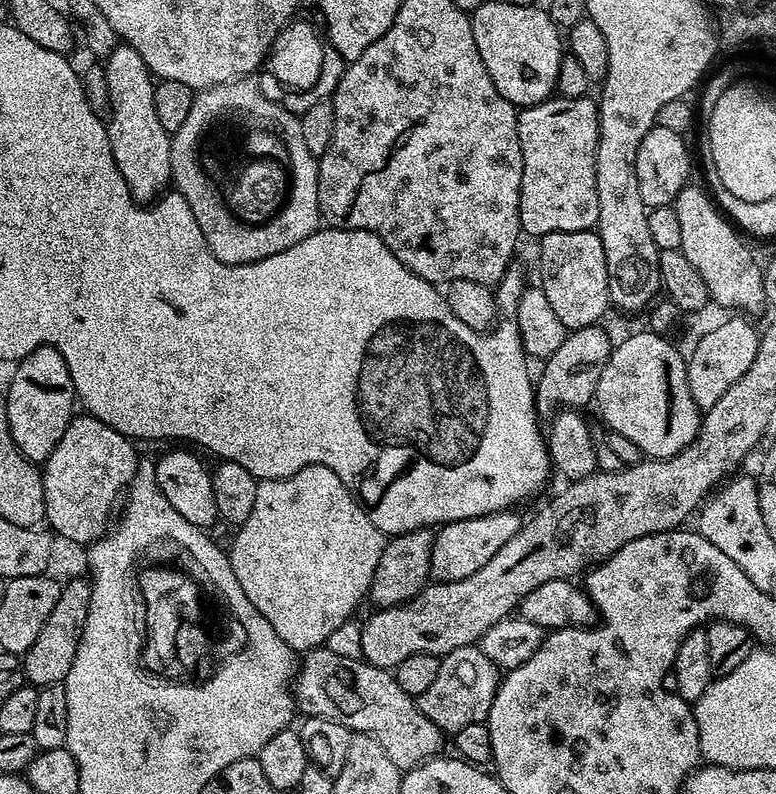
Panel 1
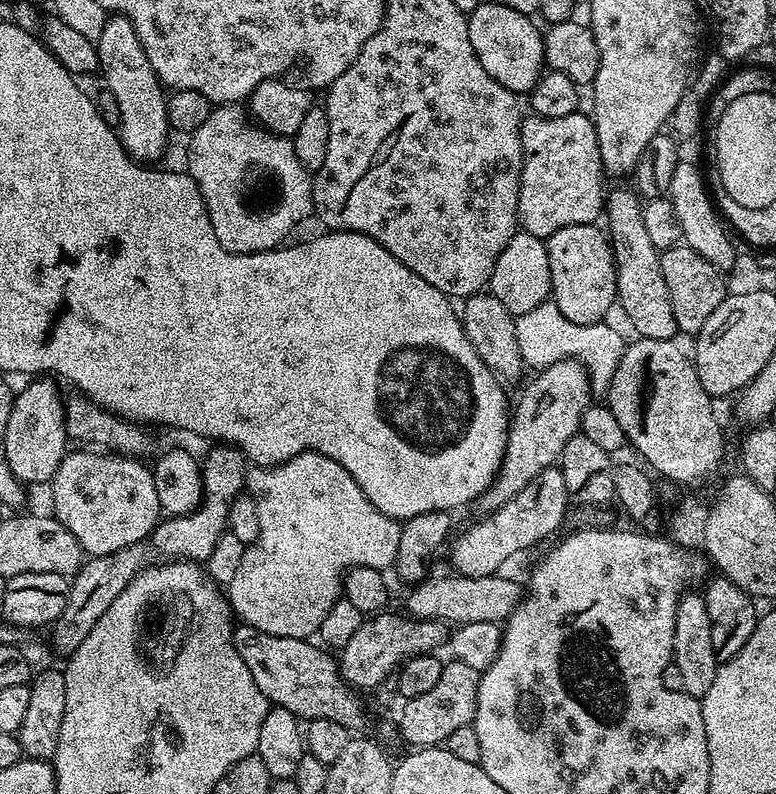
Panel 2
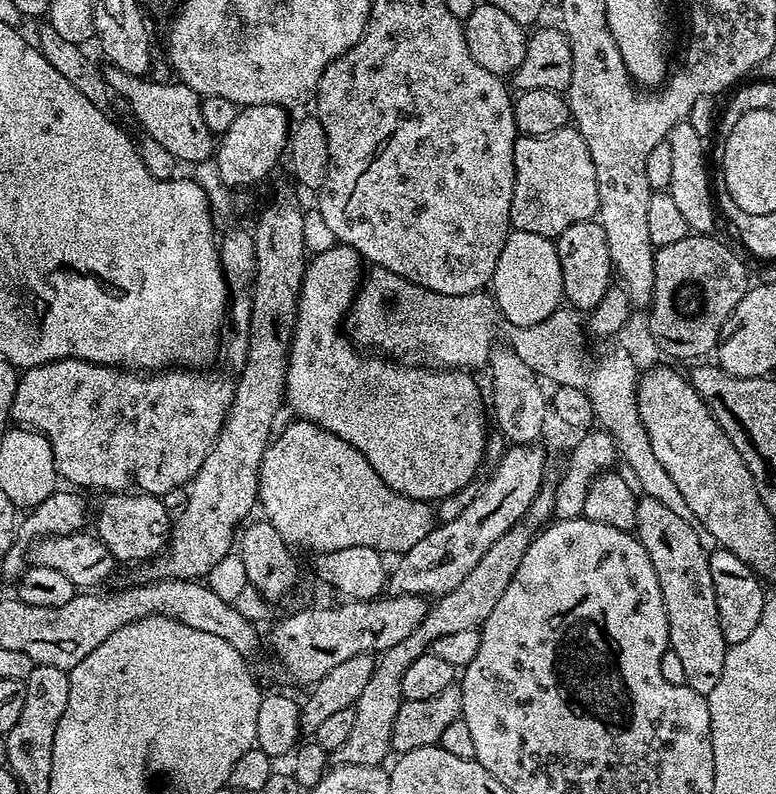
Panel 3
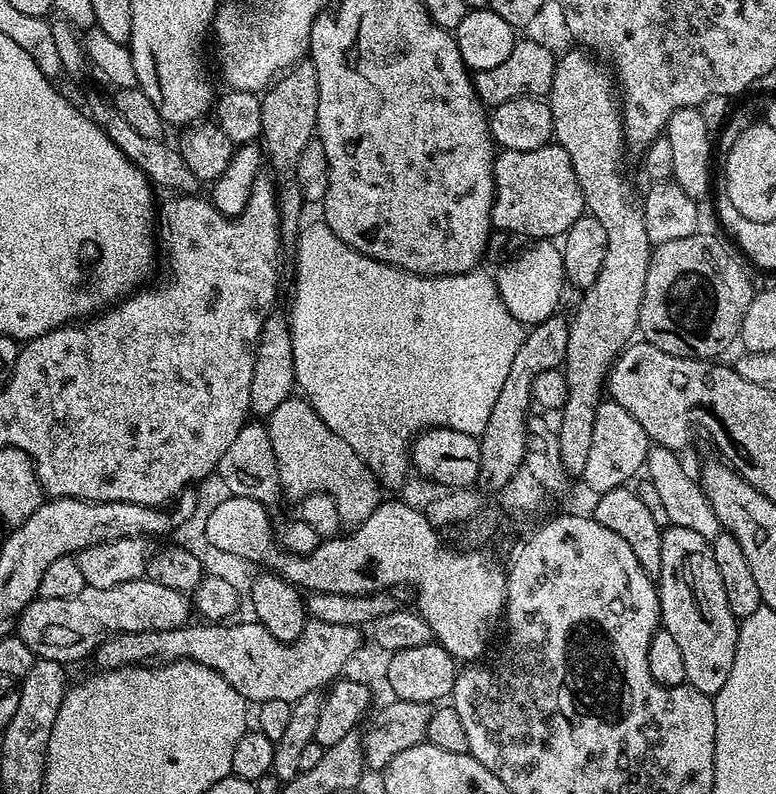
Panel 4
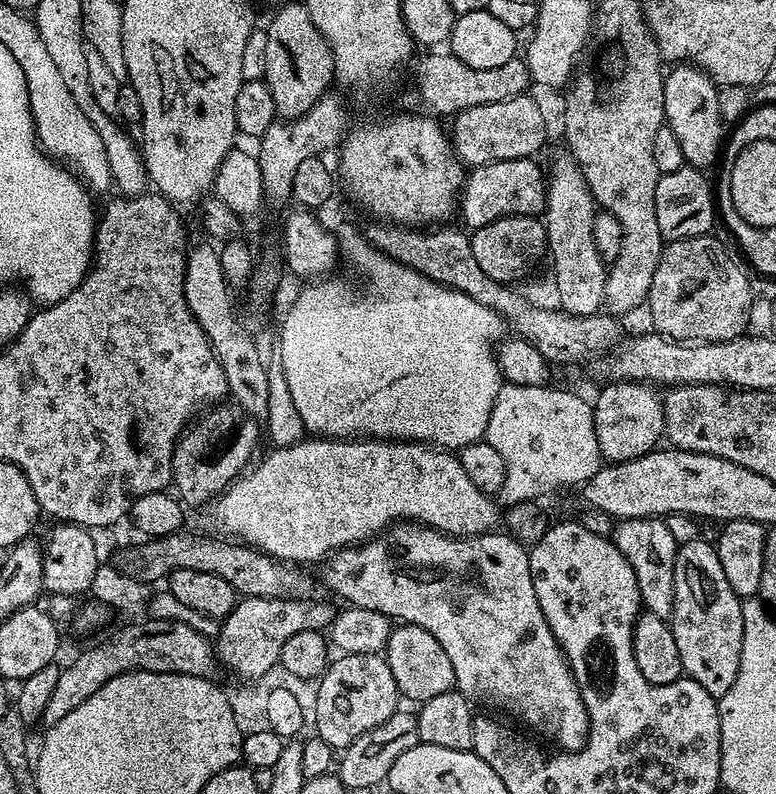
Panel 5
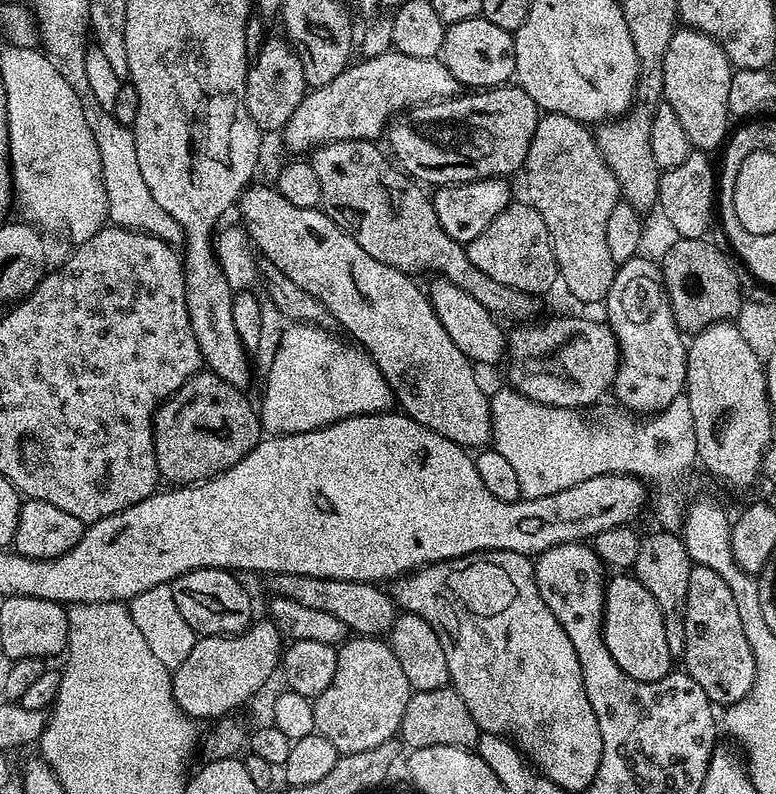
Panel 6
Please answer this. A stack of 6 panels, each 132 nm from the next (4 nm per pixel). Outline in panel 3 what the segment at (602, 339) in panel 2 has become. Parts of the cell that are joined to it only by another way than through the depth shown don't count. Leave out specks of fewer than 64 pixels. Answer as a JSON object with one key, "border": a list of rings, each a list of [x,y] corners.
{"border":[[[559,307],[548,318],[544,318],[542,322],[538,324],[529,325],[528,327],[513,327],[511,329],[512,340],[510,340],[510,347],[518,354],[518,358],[522,358],[524,362],[532,370],[536,372],[541,379],[545,381],[552,381],[553,385],[559,386],[573,386],[582,390],[588,398],[590,398],[591,408],[595,421],[599,424],[599,427],[603,431],[608,431],[612,438],[615,440],[616,450],[621,458],[621,461],[625,462],[631,474],[631,477],[635,480],[637,487],[642,488],[641,493],[652,498],[656,498],[658,502],[662,502],[664,506],[669,507],[674,514],[678,515],[678,518],[683,518],[691,527],[694,528],[694,532],[698,534],[699,541],[702,545],[704,552],[711,553],[717,548],[716,539],[714,534],[710,534],[695,517],[694,512],[686,503],[686,498],[683,498],[682,494],[678,492],[678,486],[675,485],[674,480],[666,474],[666,470],[662,467],[662,462],[658,461],[654,455],[654,450],[651,449],[649,435],[646,434],[645,428],[642,426],[641,416],[638,414],[637,402],[636,402],[636,382],[638,379],[638,367],[631,356],[631,354],[624,348],[618,348],[615,350],[614,355],[606,357],[604,360],[592,364],[584,362],[584,346],[583,338],[586,337],[583,323],[574,316],[576,315],[571,309],[567,307]]]}

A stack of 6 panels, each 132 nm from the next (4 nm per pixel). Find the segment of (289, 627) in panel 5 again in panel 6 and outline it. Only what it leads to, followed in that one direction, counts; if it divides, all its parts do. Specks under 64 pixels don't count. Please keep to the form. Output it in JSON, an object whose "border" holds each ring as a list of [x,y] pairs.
{"border":[[[266,618],[262,622],[255,621],[247,632],[236,636],[199,637],[186,660],[173,673],[172,693],[179,708],[192,719],[227,717],[260,691],[275,671],[279,671],[283,651],[283,636],[276,624]]]}

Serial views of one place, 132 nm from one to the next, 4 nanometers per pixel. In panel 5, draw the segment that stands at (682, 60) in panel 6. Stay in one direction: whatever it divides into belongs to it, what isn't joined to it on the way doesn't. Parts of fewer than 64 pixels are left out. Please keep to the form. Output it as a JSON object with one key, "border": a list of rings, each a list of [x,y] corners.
{"border":[[[680,62],[667,69],[664,77],[664,118],[666,126],[674,130],[678,143],[682,145],[685,165],[708,170],[716,159],[721,159],[726,125],[718,114],[718,85],[703,68]]]}

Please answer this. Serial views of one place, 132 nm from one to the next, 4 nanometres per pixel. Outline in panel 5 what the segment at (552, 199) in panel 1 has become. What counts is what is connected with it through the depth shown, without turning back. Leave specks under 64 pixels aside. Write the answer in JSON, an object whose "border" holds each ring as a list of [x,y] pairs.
{"border":[[[529,158],[475,165],[467,173],[464,186],[460,189],[458,216],[459,219],[464,219],[463,227],[475,230],[490,226],[490,222],[503,216],[536,216],[543,213],[546,172],[536,162]]]}

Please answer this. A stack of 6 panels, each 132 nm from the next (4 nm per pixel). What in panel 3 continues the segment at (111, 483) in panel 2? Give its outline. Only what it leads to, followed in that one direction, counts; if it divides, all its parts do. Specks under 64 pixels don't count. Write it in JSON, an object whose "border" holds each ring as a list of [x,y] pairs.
{"border":[[[135,490],[105,495],[96,512],[94,534],[118,562],[147,562],[165,551],[170,540],[173,517],[161,497],[145,496]]]}

